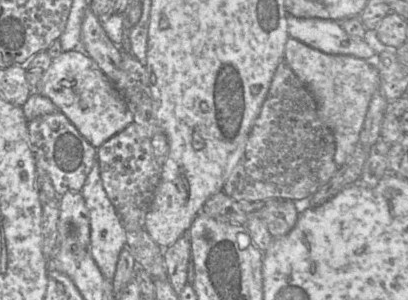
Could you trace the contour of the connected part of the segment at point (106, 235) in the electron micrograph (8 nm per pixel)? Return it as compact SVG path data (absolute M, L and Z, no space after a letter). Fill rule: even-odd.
M99 164L93 165L81 189L90 218L90 253L102 275L113 281L121 250L126 247L126 231L113 204L109 200L100 176Z

